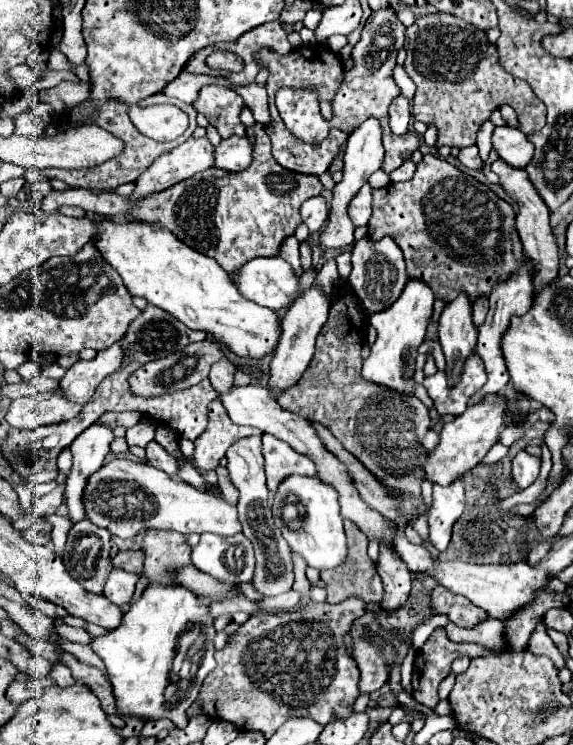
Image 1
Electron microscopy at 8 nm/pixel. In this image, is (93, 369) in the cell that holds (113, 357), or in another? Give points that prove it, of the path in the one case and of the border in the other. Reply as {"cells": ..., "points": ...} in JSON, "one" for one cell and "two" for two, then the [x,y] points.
{"cells":"one","points":[[102,365]]}

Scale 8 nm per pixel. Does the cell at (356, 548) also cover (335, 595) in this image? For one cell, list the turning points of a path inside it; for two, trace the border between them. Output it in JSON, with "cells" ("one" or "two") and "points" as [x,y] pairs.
{"cells":"one","points":[[350,573]]}

